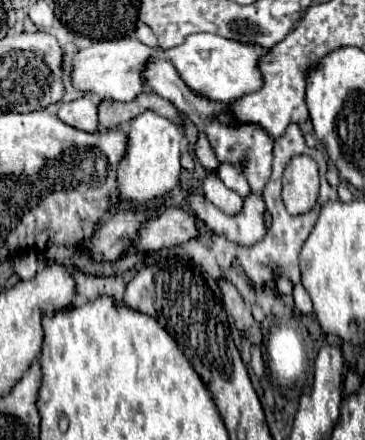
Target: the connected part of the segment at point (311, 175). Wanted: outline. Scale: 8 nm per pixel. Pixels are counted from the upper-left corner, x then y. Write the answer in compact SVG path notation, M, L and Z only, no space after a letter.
M304 155L304 167L284 169L282 201L290 215L308 213L318 199L318 167L310 155Z

